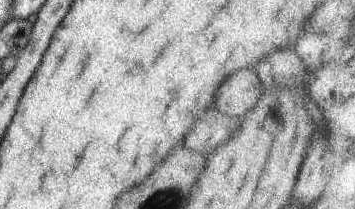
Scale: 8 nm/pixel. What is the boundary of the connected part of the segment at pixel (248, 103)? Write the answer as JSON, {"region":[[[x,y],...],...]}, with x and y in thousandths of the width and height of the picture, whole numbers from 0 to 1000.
{"region":[[[668,335],[623,402],[600,507],[623,545],[673,555],[673,545],[707,526],[735,450],[741,450],[741,421],[735,421],[724,364],[701,335]]]}

